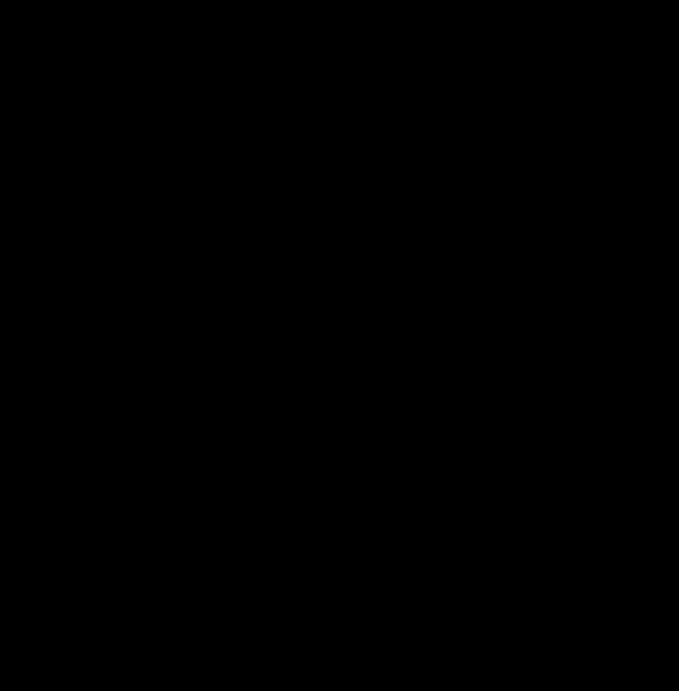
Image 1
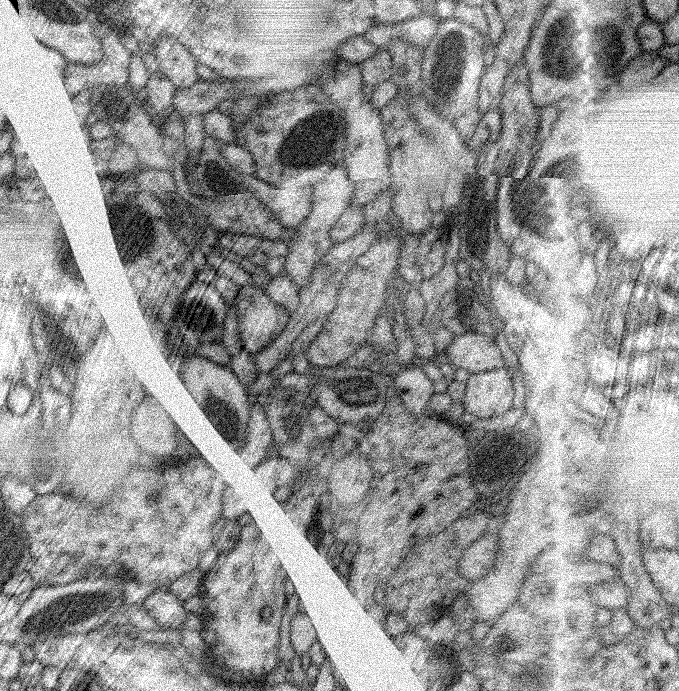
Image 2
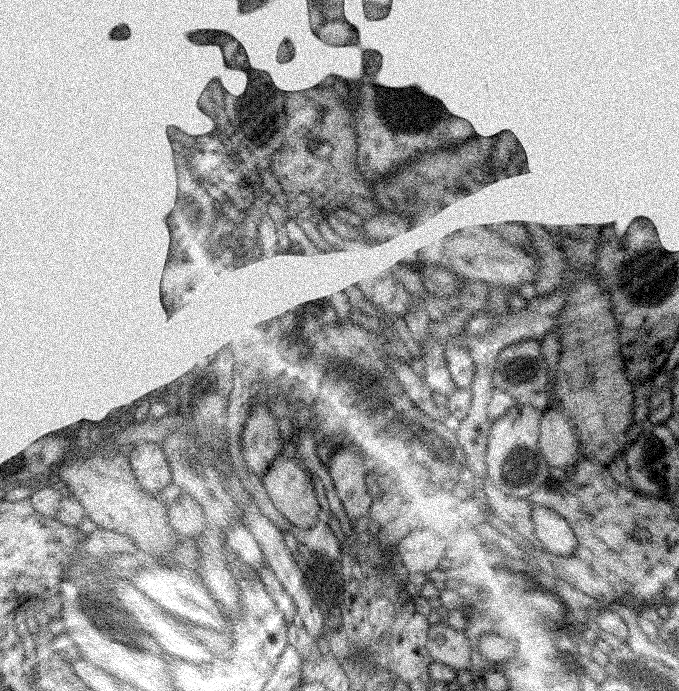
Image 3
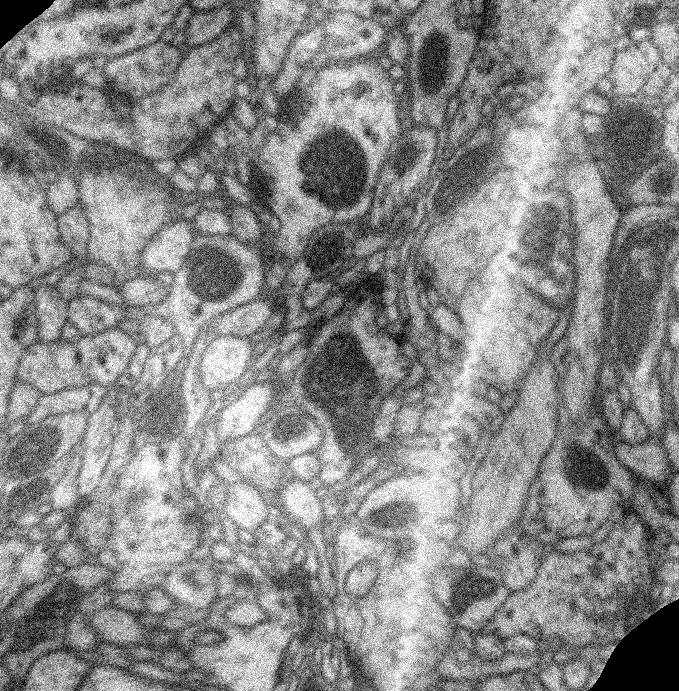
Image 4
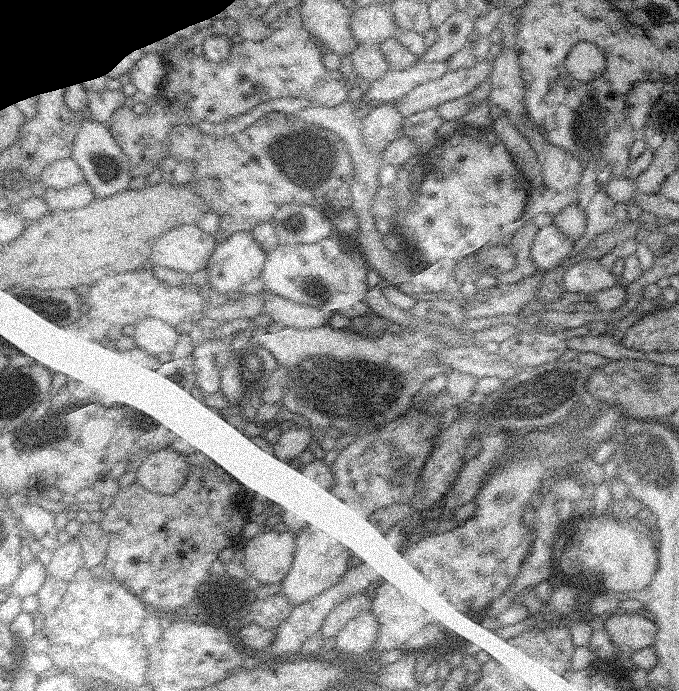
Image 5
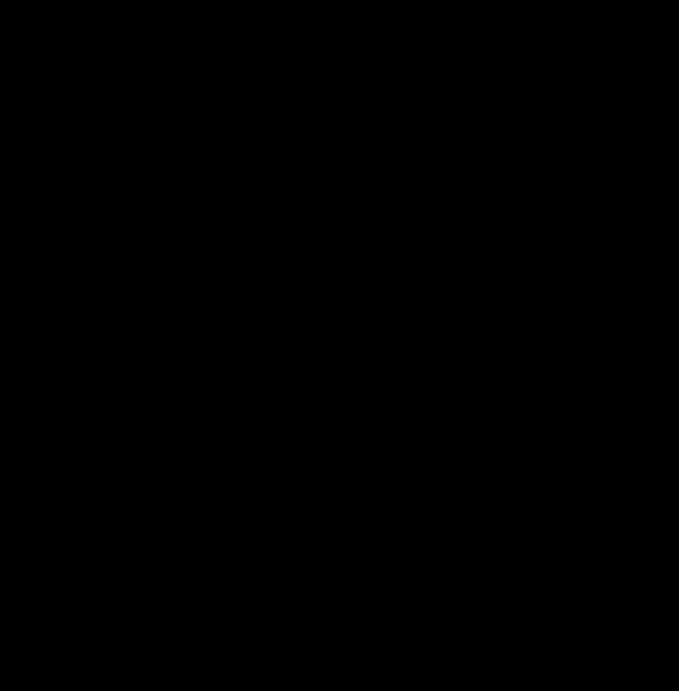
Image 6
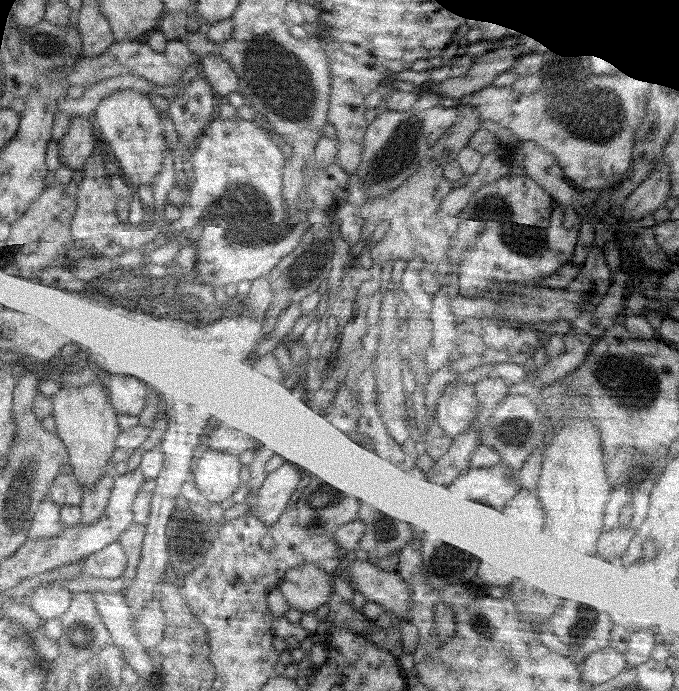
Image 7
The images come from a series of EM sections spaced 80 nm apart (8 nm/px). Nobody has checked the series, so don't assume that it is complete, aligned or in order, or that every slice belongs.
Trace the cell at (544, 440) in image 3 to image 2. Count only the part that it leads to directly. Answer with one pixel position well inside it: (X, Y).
(153, 429)

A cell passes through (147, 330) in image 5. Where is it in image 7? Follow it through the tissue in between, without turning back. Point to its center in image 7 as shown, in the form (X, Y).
(381, 587)

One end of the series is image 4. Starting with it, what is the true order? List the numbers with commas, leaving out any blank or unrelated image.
4, 3, 7, 2, 5

